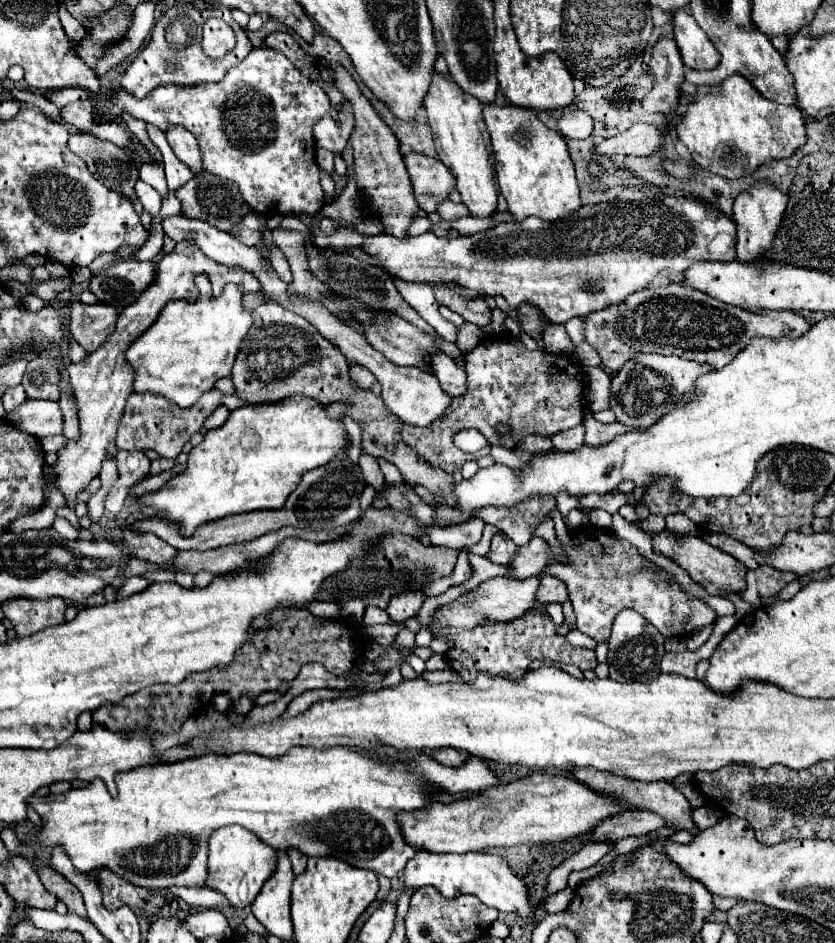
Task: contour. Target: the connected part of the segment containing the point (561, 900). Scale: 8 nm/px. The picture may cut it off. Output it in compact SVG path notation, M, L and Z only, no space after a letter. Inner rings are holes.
M570 887L558 891L556 895L550 895L544 903L542 903L542 909L546 913L554 913L554 911L564 911L568 905L570 905L570 899L574 897L574 891Z

